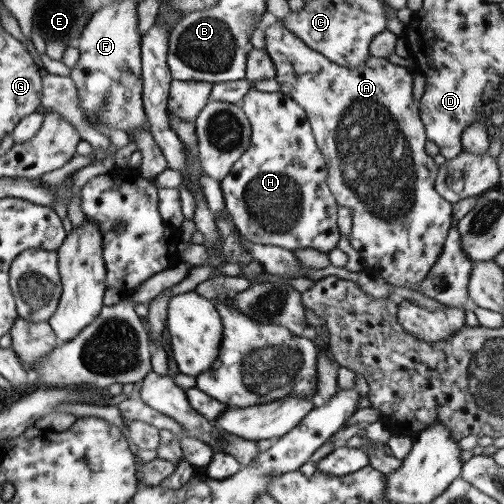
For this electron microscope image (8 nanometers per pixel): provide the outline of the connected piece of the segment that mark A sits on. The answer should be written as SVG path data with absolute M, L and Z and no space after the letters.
M280 20L268 26L268 29L265 30L265 39L265 51L273 60L276 68L274 80L280 85L282 94L288 96L290 100L294 100L305 111L306 119L310 123L317 148L324 155L326 161L325 165L328 171L327 186L332 191L337 205L348 208L351 212L352 230L348 240L353 248L360 253L364 270L376 277L382 277L391 285L417 290L417 286L423 282L428 271L436 264L438 257L442 254L446 237L452 228L453 205L446 201L444 197L441 197L435 189L439 165L436 164L432 156L425 152L428 138L421 119L421 113L419 112L419 106L413 102L413 74L406 71L406 68L400 65L390 63L388 58L384 57L371 56L358 68L344 68L332 62L318 51L312 50L303 40L300 40L293 32L290 32Z

